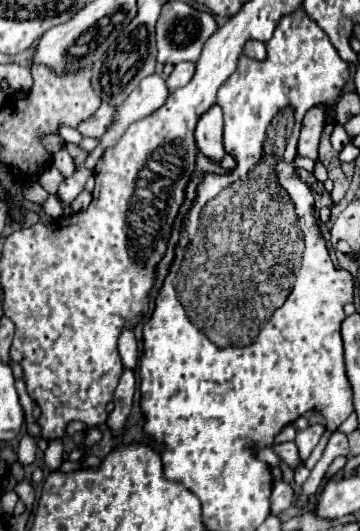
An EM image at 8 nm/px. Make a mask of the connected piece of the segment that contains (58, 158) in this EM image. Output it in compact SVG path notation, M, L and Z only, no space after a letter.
M61 148L57 154L53 154L53 166L55 166L65 178L73 176L73 172L75 172L75 164L73 164L71 156L65 152L65 148Z

